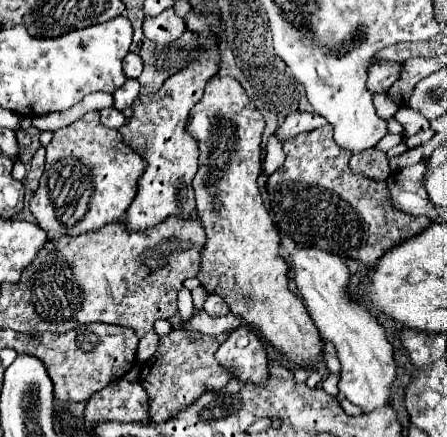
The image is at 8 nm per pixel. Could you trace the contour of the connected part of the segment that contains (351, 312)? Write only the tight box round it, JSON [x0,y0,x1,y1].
[291,247,395,413]

